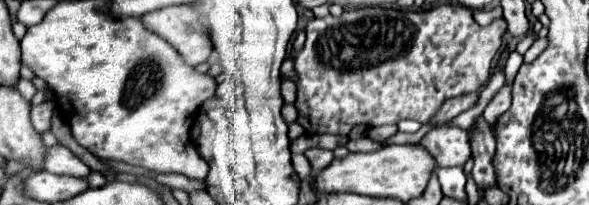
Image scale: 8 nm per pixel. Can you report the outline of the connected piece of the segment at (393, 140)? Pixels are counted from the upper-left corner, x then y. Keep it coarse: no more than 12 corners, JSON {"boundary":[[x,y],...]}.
{"boundary":[[424,124],[415,133],[397,132],[385,145],[417,143],[426,133],[441,125]]}

